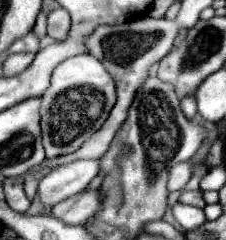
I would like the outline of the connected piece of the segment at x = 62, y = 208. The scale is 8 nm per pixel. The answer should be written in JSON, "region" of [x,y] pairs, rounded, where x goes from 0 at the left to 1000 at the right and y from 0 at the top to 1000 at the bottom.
{"region":[[[367,792],[279,842],[261,842],[226,900],[296,925],[296,933],[376,933],[385,908],[403,908],[403,892],[420,892],[438,875],[438,858],[456,850],[456,800],[429,792]]]}

